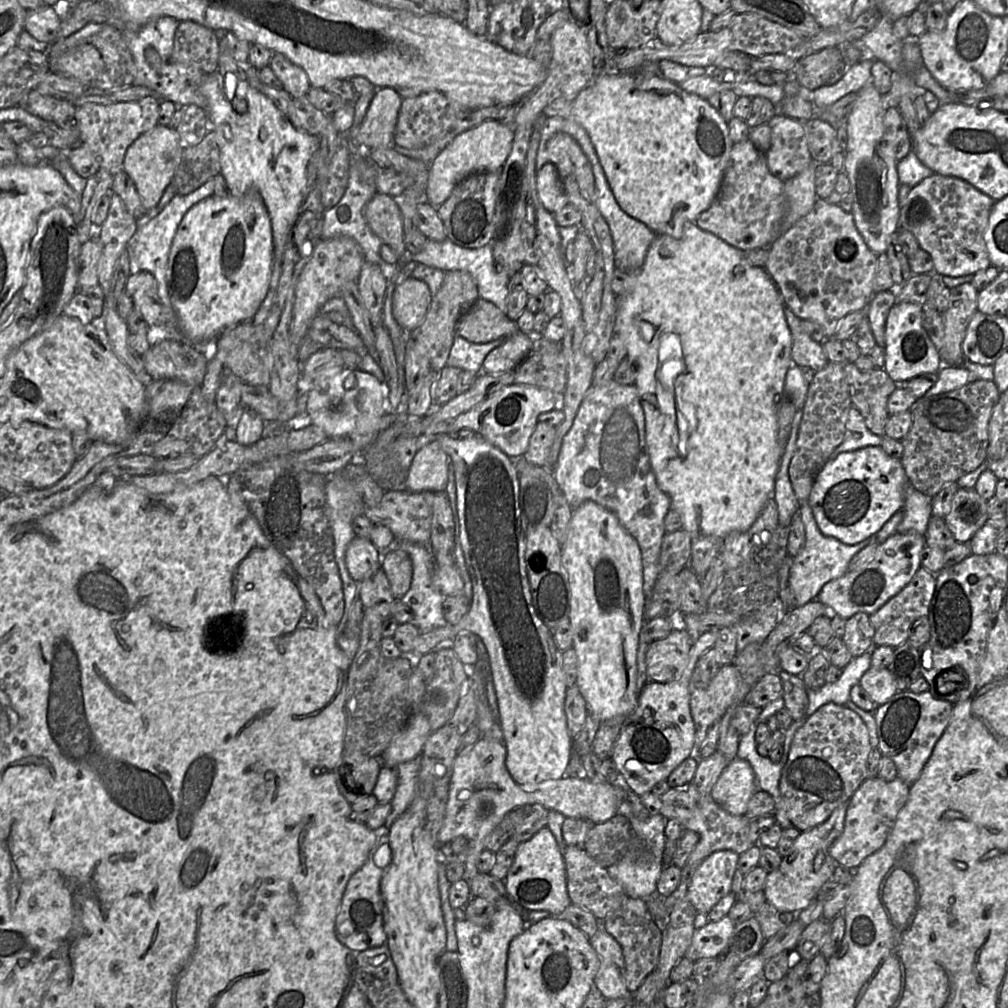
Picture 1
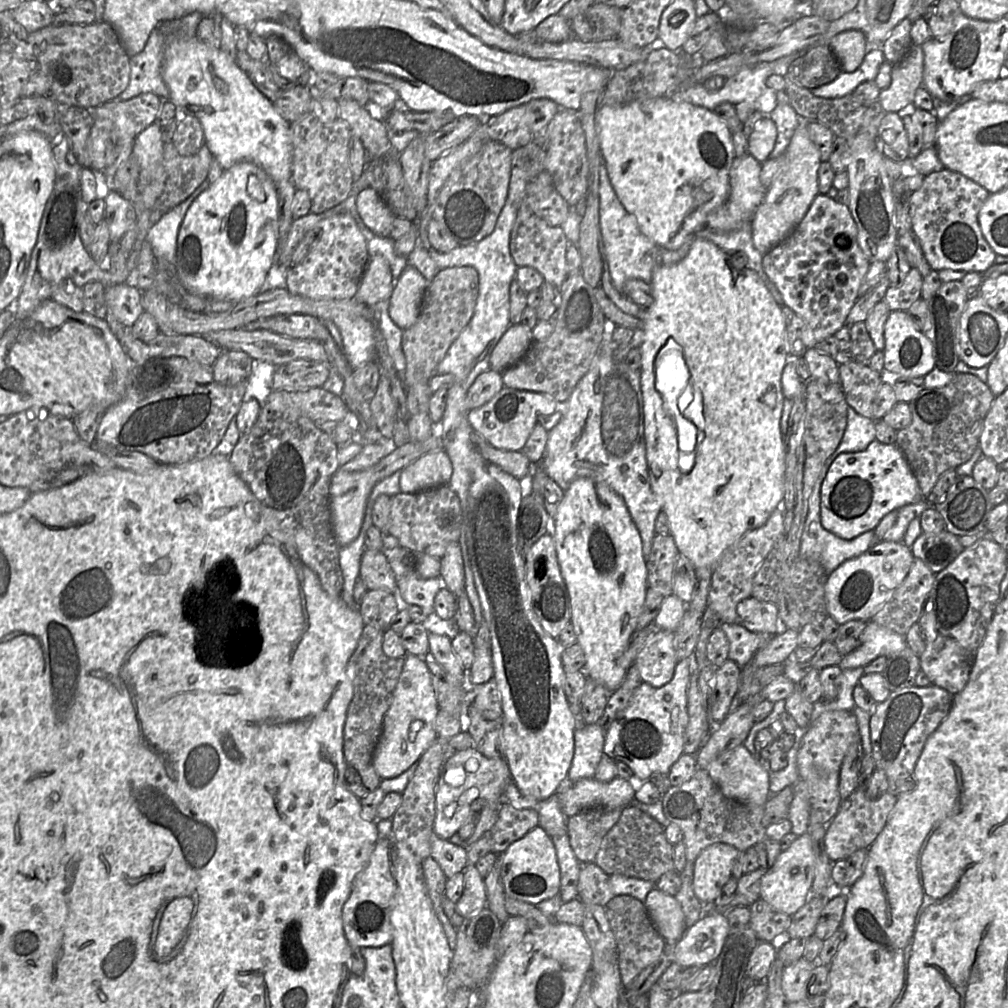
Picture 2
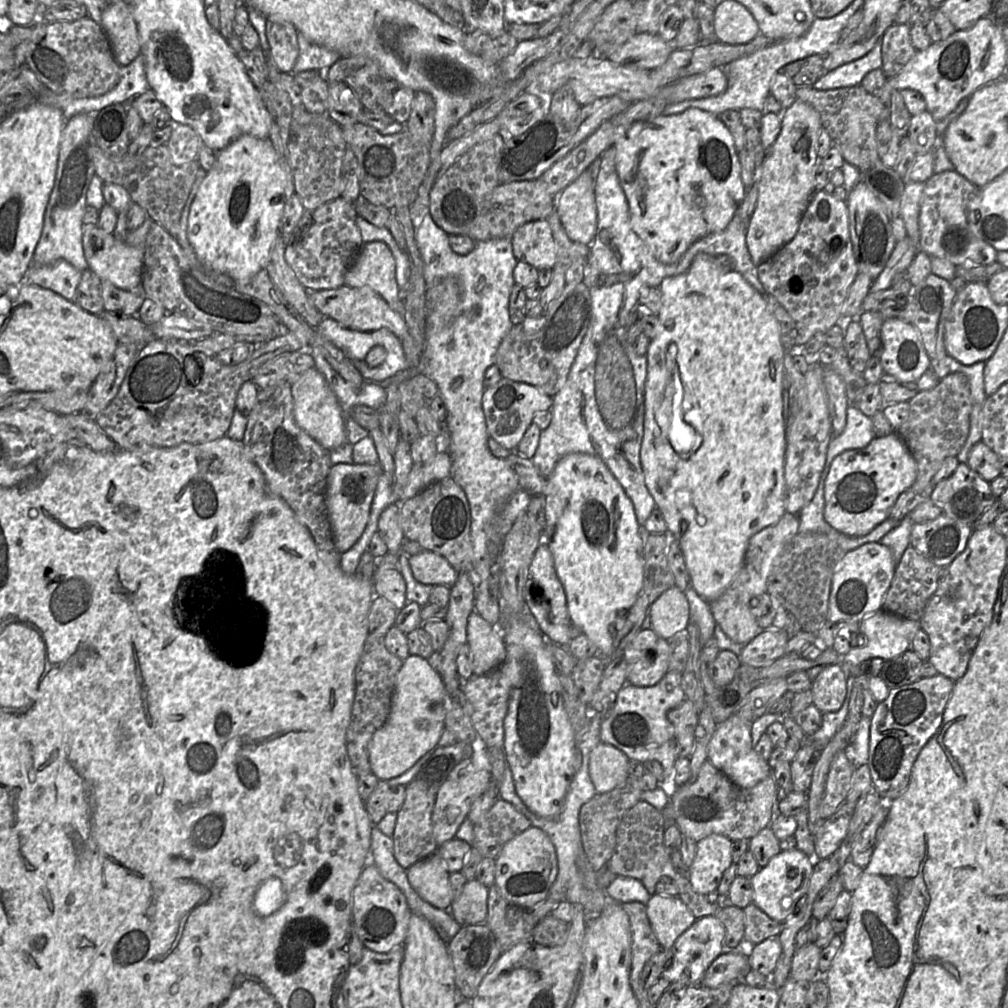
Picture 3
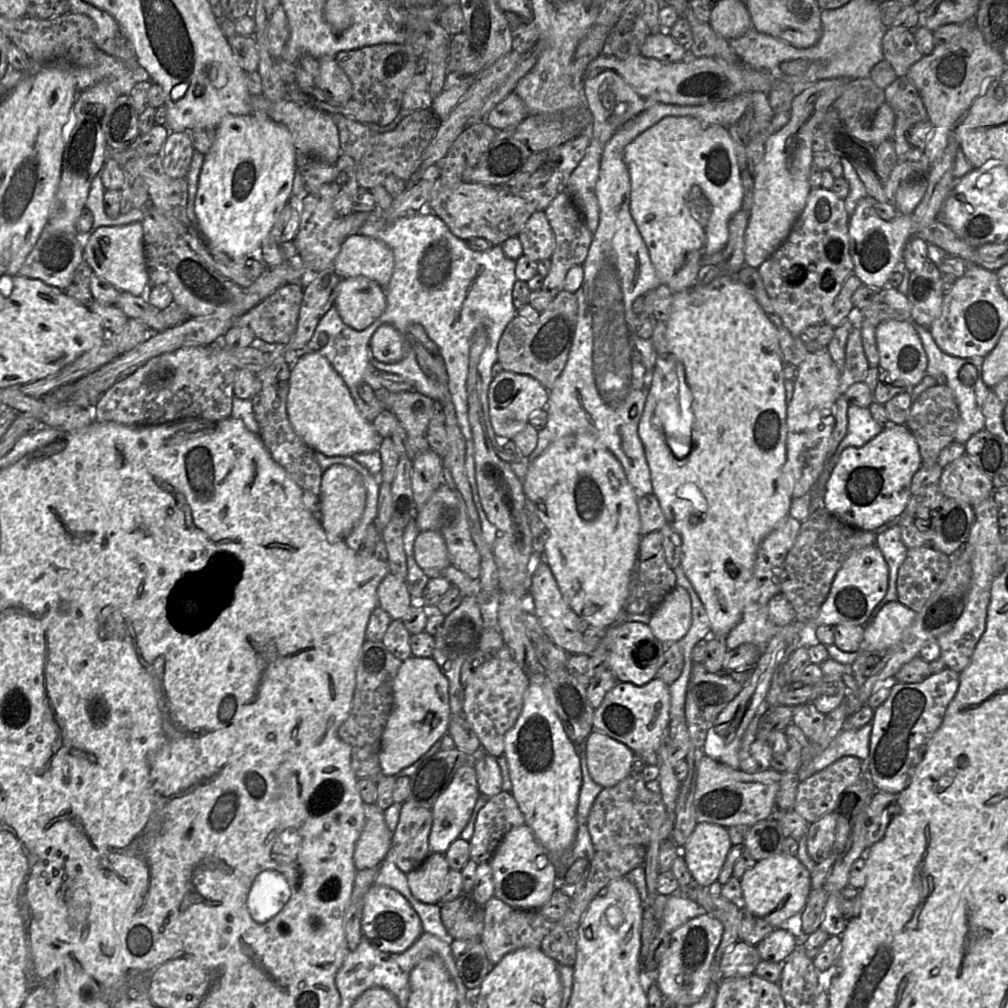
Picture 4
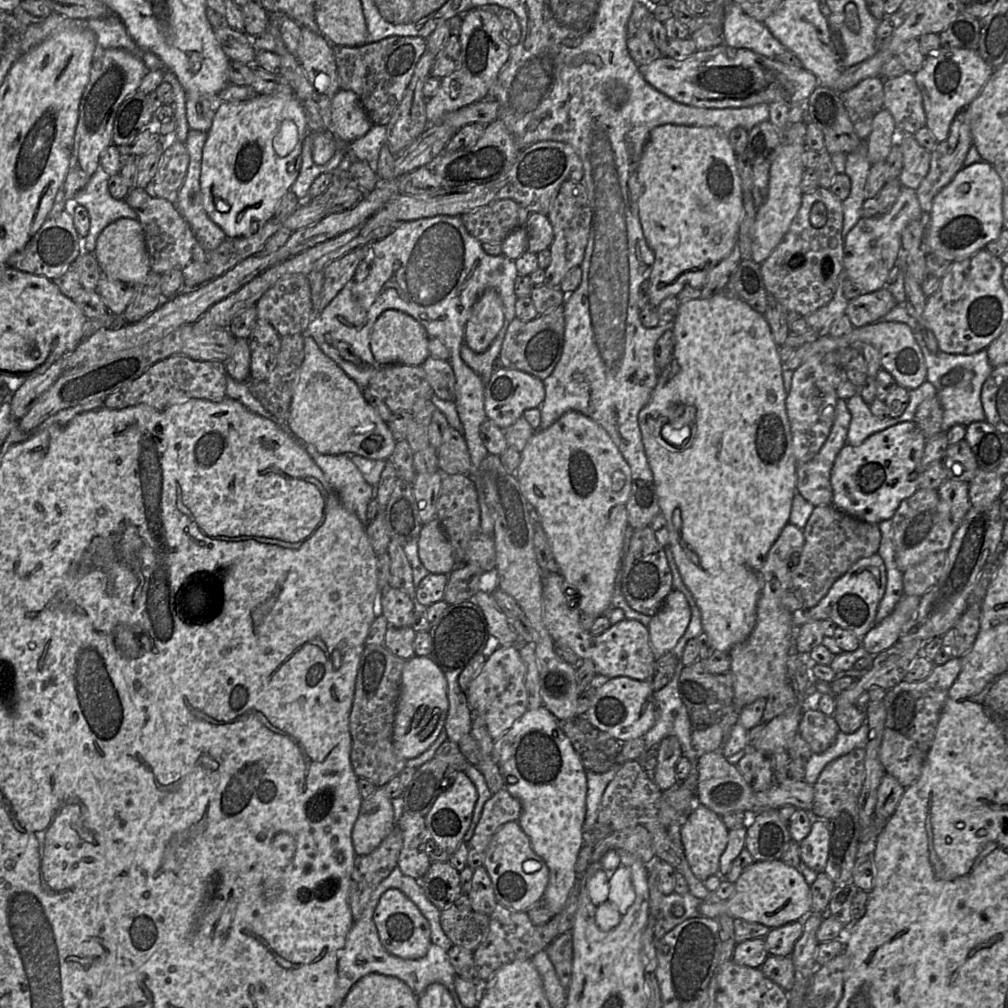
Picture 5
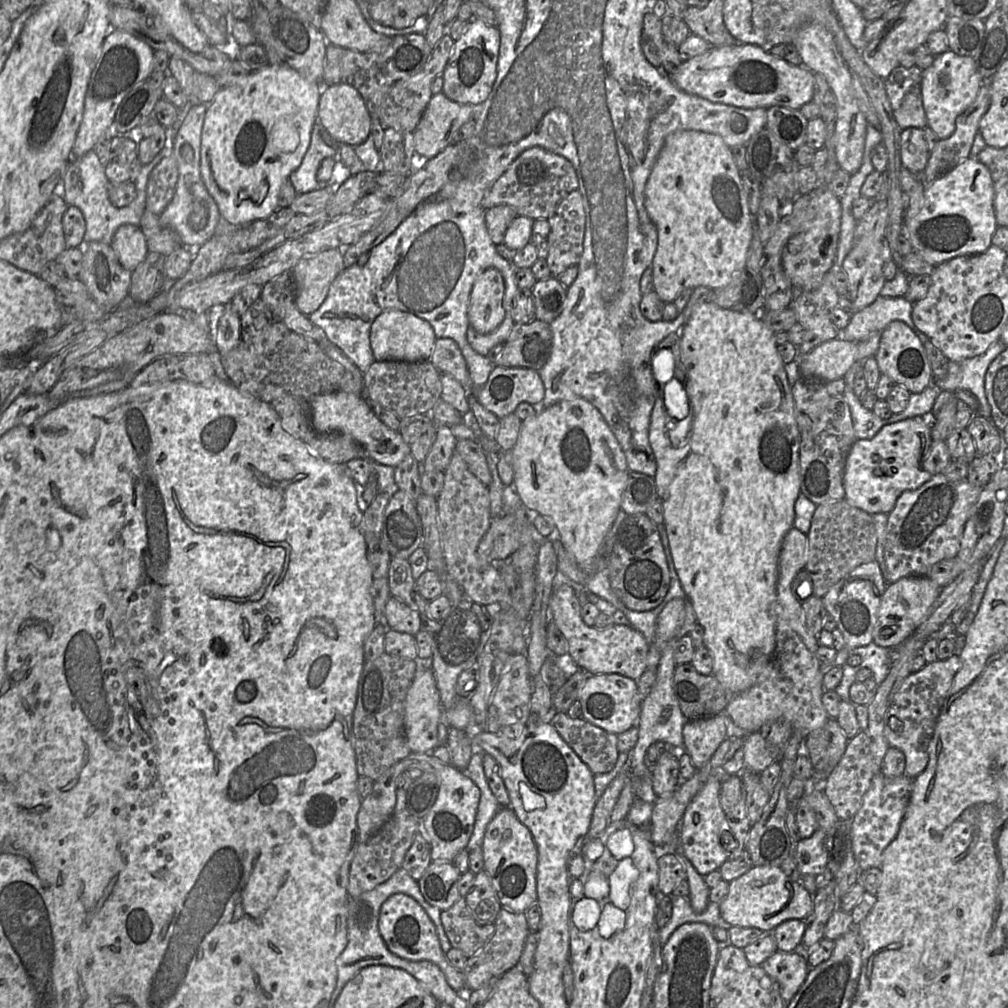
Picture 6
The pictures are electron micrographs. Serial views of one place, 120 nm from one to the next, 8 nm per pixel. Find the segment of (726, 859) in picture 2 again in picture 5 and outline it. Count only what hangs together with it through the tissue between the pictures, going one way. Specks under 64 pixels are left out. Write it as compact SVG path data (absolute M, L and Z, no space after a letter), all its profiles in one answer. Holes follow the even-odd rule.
M696 803L681 825L681 840L688 864L697 879L704 882L719 873L720 857L729 840L722 818Z

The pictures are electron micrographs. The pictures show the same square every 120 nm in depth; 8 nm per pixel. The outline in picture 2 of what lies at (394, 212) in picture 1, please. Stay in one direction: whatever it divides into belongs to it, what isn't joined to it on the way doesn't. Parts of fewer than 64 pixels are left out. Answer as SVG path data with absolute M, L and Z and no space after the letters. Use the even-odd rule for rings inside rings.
M371 187L362 190L357 195L356 207L369 230L382 237L390 237L396 215L376 190Z

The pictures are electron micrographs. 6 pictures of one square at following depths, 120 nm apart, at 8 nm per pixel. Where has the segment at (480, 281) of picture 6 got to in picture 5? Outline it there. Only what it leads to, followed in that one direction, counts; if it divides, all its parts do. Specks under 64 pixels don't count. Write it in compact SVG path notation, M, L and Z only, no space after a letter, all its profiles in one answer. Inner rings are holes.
M493 288L486 289L475 302L465 326L464 341L475 353L485 352L504 323L503 302Z

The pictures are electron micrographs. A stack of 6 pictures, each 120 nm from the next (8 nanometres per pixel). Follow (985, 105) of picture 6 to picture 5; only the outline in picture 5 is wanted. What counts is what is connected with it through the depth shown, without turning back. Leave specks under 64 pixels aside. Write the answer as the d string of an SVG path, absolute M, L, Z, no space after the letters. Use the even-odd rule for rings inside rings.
M963 109L954 118L948 138L931 152L930 169L916 190L921 210L928 215L935 196L947 186L964 166L972 146L970 121Z

